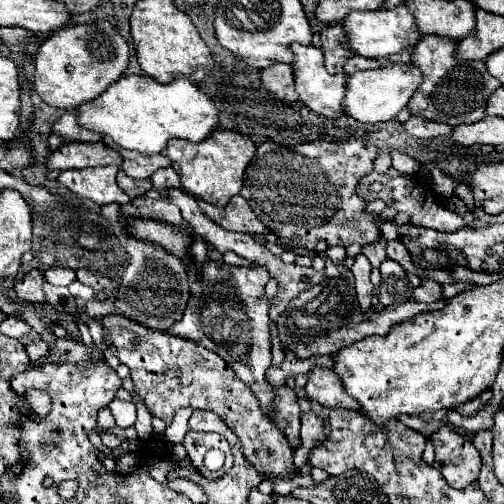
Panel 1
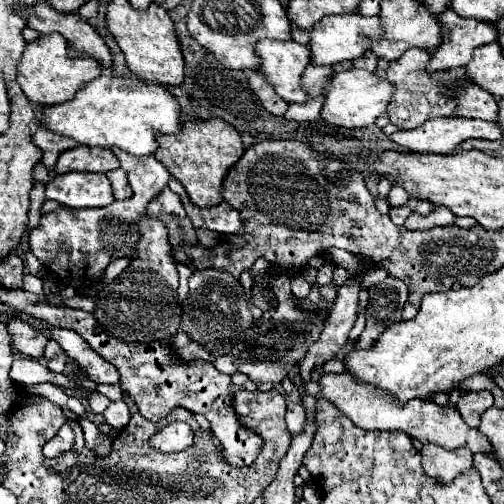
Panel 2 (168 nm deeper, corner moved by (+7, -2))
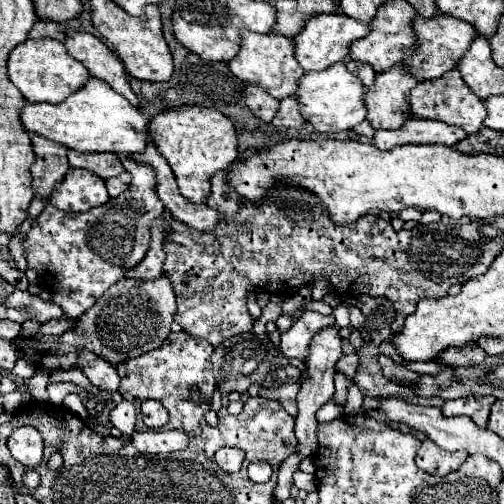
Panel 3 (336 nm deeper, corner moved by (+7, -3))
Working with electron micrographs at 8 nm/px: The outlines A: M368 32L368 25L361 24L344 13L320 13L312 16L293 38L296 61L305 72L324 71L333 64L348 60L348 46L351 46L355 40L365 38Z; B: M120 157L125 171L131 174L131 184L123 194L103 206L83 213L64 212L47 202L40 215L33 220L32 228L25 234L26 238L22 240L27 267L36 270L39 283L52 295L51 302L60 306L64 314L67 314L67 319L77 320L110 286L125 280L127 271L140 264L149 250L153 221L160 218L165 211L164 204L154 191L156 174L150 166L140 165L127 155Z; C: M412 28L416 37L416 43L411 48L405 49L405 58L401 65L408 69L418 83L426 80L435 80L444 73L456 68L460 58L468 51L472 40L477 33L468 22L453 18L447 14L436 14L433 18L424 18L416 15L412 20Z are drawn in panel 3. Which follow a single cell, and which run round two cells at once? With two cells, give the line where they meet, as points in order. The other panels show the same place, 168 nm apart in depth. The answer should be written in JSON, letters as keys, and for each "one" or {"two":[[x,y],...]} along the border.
{"A":"one","B":"one","C":"one"}

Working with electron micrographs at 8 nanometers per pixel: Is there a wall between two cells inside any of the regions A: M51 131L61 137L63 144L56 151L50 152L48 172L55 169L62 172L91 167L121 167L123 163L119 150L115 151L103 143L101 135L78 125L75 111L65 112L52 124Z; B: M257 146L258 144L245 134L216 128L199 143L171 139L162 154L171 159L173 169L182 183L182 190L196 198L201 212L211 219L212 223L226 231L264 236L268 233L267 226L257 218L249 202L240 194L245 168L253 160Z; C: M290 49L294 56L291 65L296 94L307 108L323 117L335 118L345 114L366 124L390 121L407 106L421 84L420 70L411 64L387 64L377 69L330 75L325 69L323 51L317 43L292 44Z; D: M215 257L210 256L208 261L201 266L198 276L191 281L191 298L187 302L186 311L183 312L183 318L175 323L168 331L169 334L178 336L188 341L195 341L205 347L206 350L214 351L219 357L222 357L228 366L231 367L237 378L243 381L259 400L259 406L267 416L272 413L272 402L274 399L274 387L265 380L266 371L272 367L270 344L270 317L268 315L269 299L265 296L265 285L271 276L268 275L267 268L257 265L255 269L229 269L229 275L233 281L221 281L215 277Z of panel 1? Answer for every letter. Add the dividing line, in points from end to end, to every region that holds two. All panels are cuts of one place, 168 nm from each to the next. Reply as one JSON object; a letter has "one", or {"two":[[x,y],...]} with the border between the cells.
{"A":{"two":[[101,140],[96,142],[73,141],[63,144]]},"B":{"two":[[239,194],[236,194],[221,207],[210,204],[202,198],[196,198]]},"C":{"two":[[348,74],[341,103],[344,113]]},"D":"one"}

